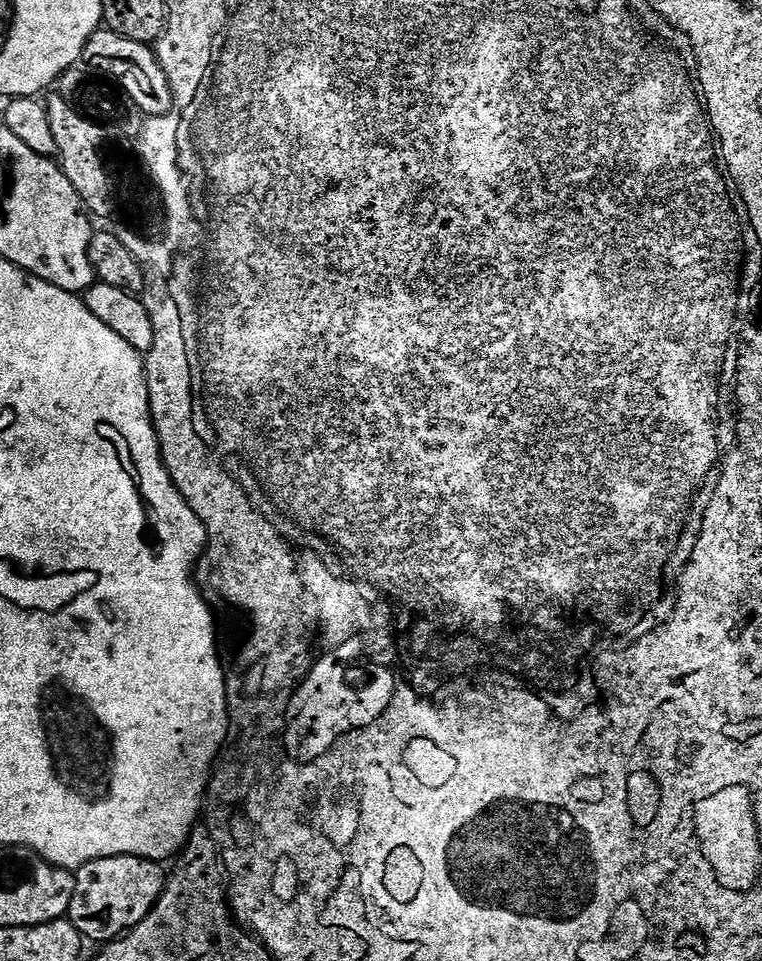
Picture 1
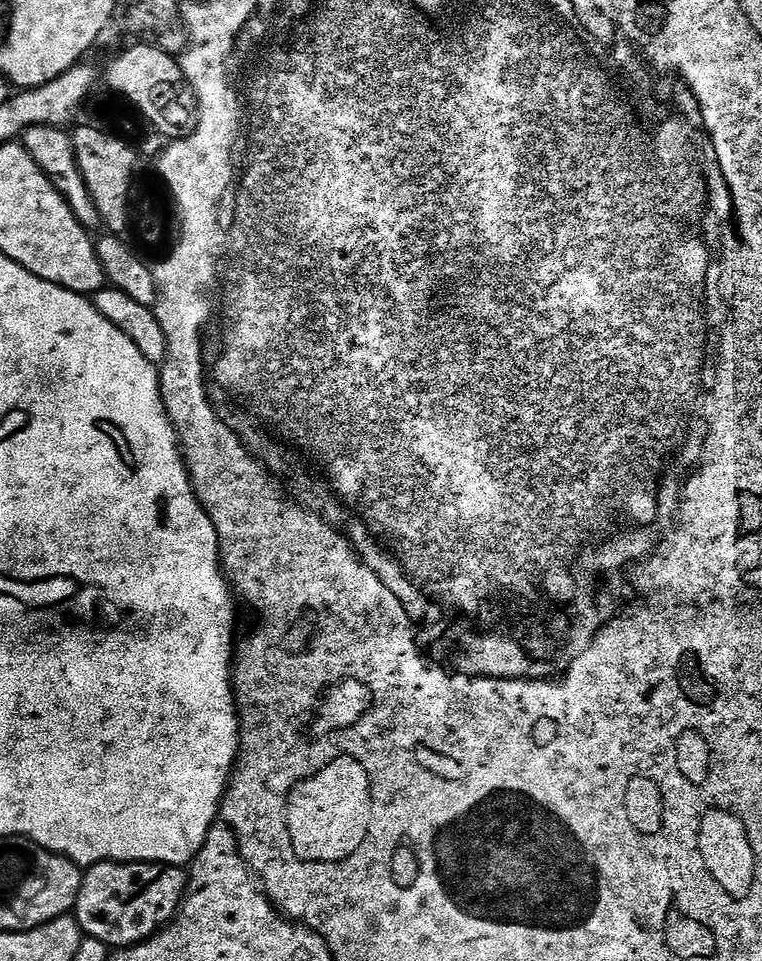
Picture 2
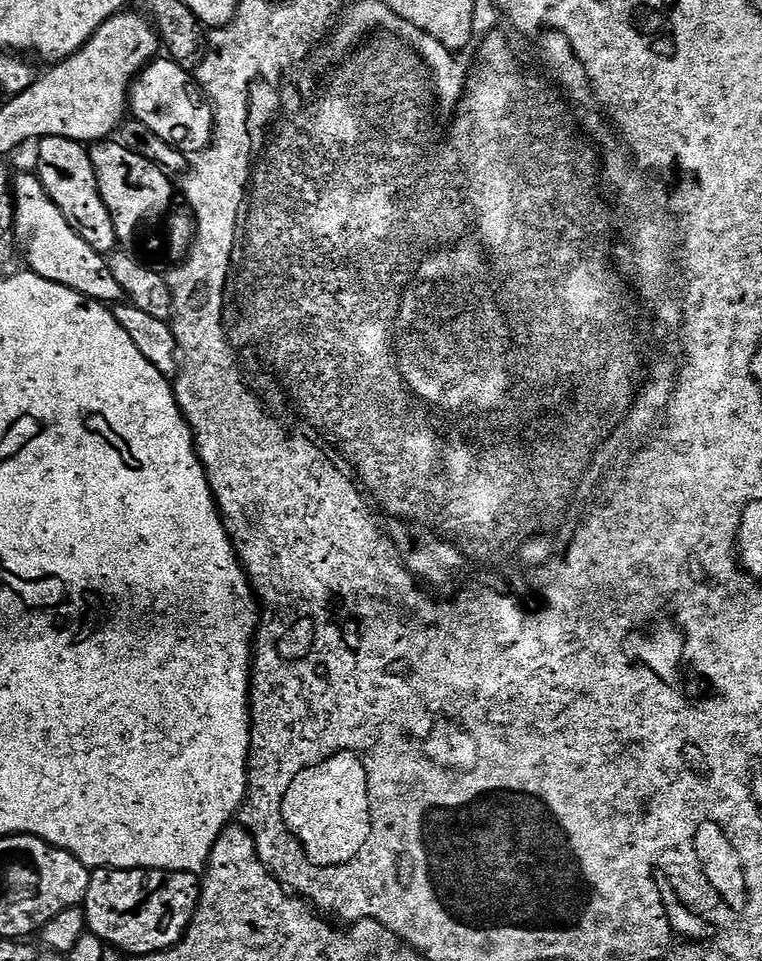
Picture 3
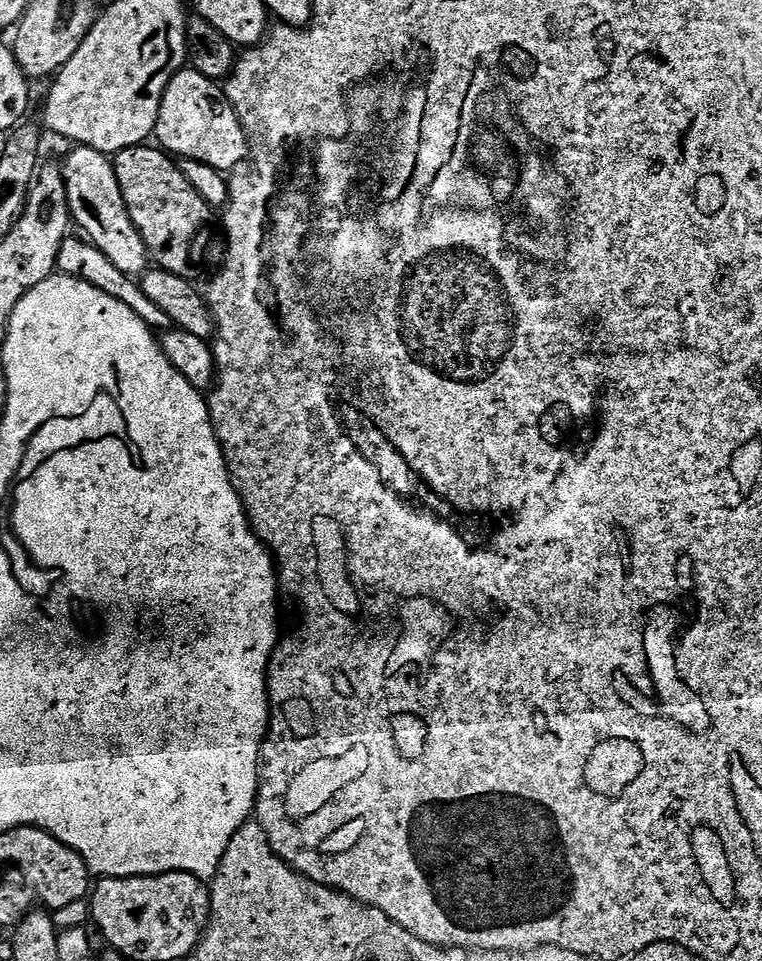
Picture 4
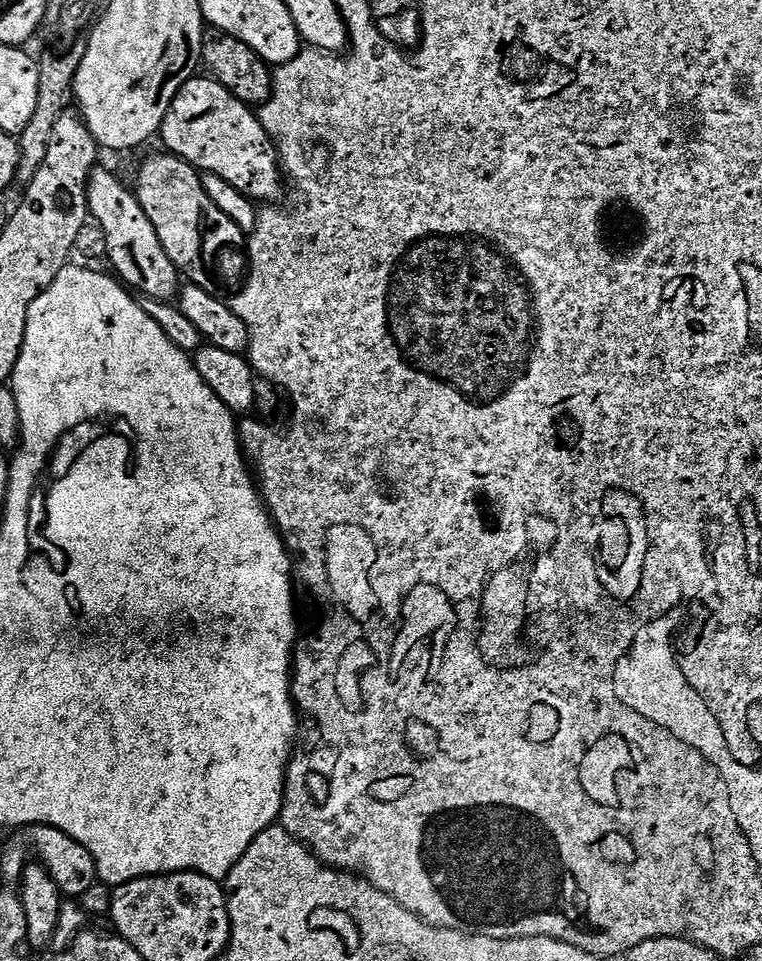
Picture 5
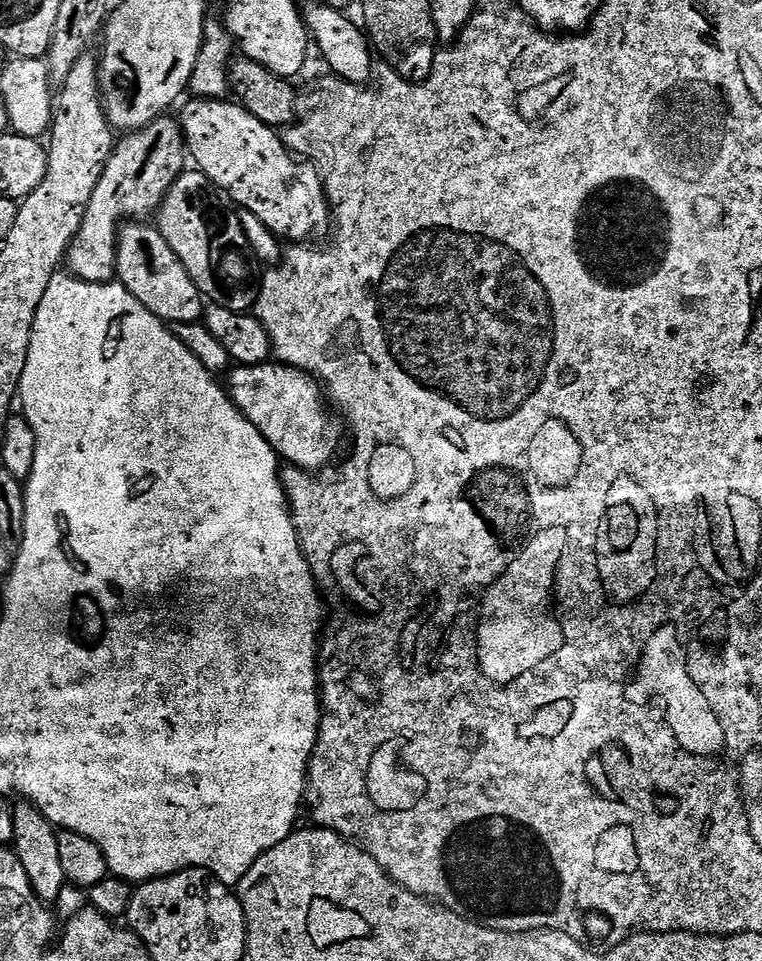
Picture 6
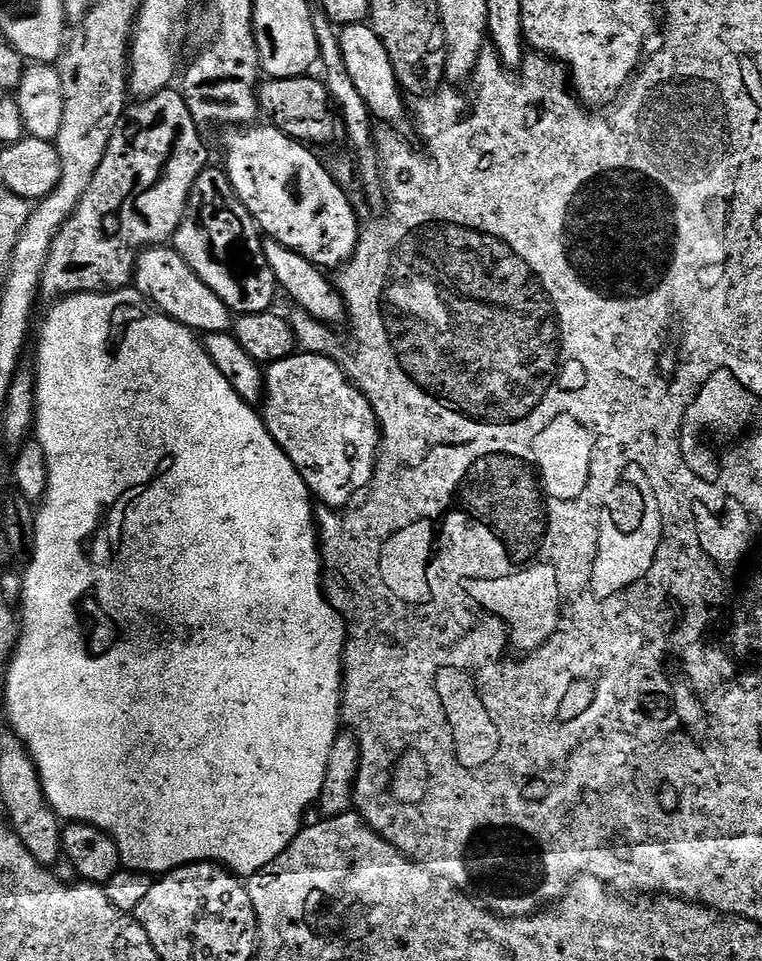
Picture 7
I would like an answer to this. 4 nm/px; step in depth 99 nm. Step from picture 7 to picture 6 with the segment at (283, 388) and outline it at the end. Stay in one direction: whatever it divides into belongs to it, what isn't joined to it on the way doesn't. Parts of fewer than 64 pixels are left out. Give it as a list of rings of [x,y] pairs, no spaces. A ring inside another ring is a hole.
[[[269,362],[233,367],[226,379],[238,410],[270,442],[281,461],[316,474],[335,458],[340,448],[341,421],[328,413],[330,404],[317,377],[289,364]]]

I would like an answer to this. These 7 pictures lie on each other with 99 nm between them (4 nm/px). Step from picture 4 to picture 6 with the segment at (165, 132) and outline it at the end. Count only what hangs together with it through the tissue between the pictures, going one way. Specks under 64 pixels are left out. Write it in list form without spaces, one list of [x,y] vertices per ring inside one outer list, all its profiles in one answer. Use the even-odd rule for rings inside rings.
[[[192,98],[189,101],[184,113],[179,113],[178,116],[180,127],[184,129],[187,155],[191,163],[192,160],[196,163],[193,165],[199,171],[205,172],[211,178],[221,193],[230,197],[233,205],[250,210],[250,214],[257,216],[275,236],[285,241],[292,240],[288,242],[308,242],[311,241],[308,240],[311,236],[316,236],[327,228],[329,231],[330,205],[324,192],[324,178],[317,165],[289,152],[281,133],[254,118],[254,114],[247,112],[239,102],[228,98]]]

